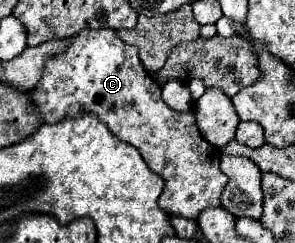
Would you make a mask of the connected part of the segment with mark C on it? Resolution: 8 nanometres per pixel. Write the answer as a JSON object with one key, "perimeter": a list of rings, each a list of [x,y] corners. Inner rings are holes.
{"perimeter":[[[82,29],[76,37],[54,53],[42,71],[42,79],[30,91],[36,115],[44,123],[58,123],[66,117],[78,117],[80,113],[94,113],[108,129],[120,139],[134,145],[148,167],[164,179],[164,191],[158,197],[158,205],[170,215],[182,215],[186,219],[196,219],[200,211],[220,205],[220,193],[228,183],[228,177],[220,171],[220,149],[212,147],[200,135],[196,127],[194,113],[178,113],[170,109],[160,97],[160,83],[144,69],[138,49],[116,39],[112,29]]]}

